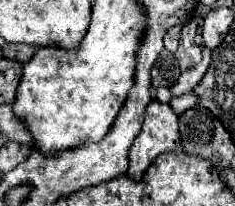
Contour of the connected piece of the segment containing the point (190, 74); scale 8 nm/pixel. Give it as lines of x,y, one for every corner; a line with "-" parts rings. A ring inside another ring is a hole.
203,50
203,60
201,60
197,66
193,66
191,70
183,72
183,74
175,80
175,84
171,86
171,94
173,94
173,96
181,96
181,94
191,92
193,86
195,86
195,84
203,78
203,74
207,72
207,66
210,65
210,62
211,50

